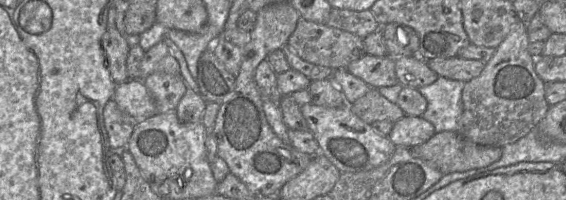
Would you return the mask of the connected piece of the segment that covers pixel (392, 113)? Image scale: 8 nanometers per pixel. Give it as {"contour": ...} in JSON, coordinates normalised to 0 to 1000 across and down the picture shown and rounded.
{"contour":[[[655,435],[652,455],[615,525],[624,570],[650,620],[664,605],[703,605],[716,580],[714,555],[675,480],[668,445]]]}

